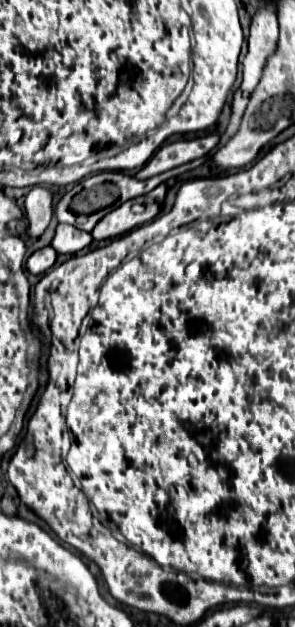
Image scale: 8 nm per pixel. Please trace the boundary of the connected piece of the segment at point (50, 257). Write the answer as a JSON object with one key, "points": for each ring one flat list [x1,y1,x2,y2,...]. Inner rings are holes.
{"points":[[46,246,46,248,40,248,36,250,30,258,28,258,28,270,32,274,42,274,46,270,50,270,56,262,56,250,52,246]]}

